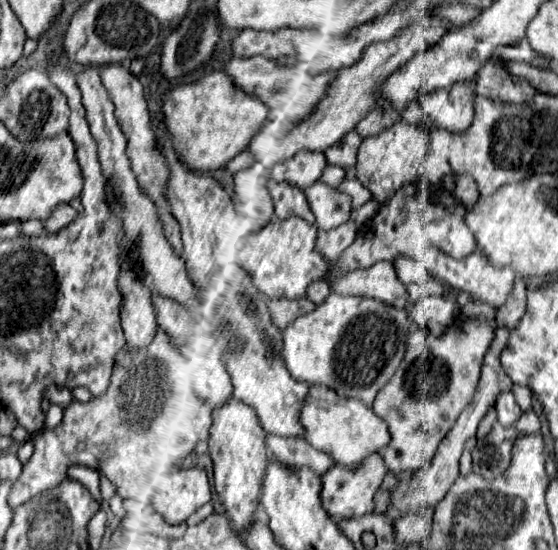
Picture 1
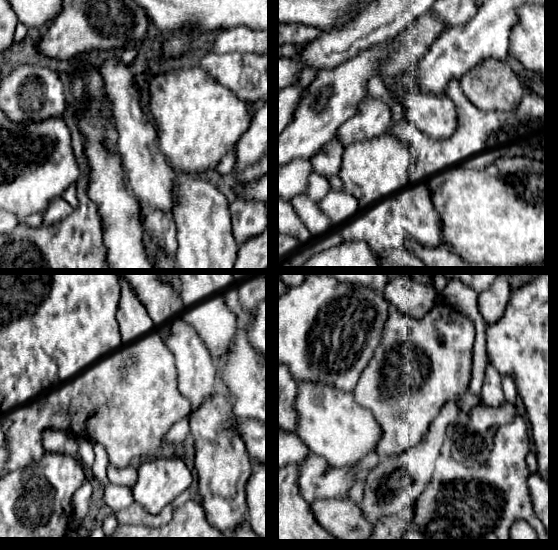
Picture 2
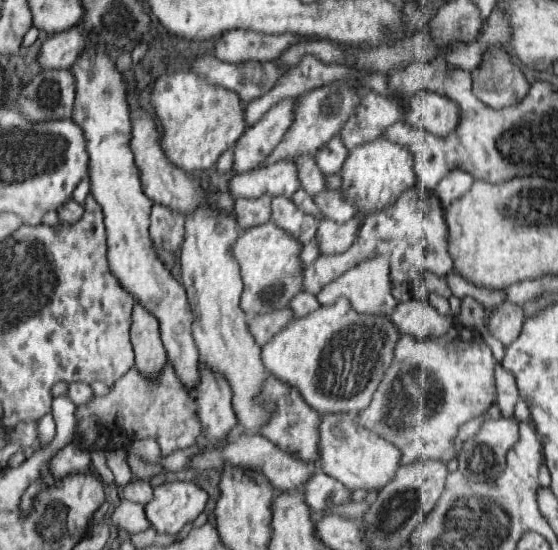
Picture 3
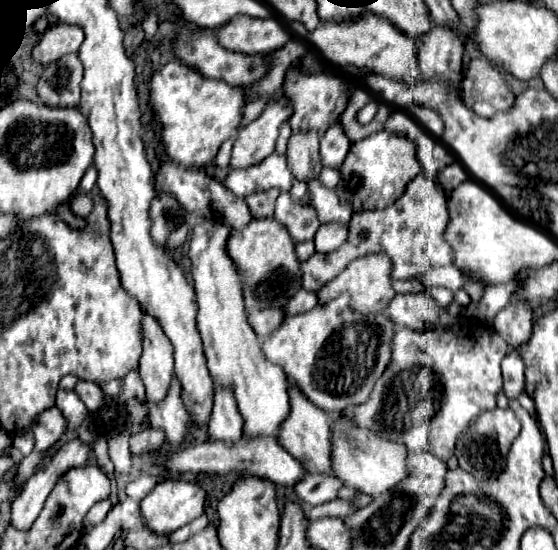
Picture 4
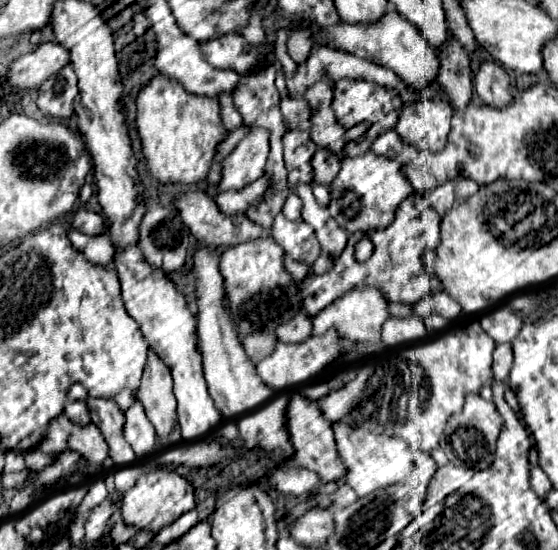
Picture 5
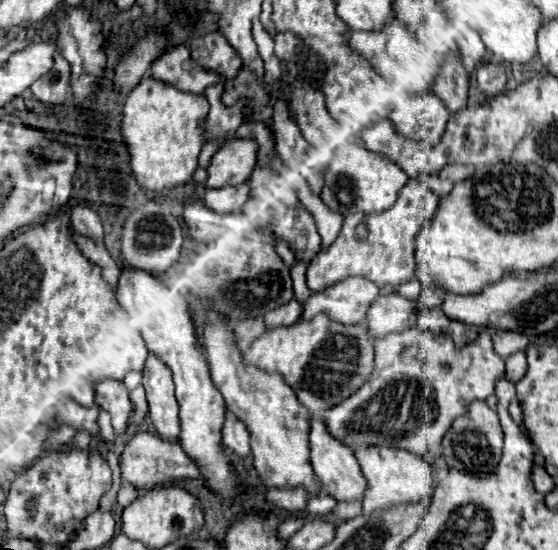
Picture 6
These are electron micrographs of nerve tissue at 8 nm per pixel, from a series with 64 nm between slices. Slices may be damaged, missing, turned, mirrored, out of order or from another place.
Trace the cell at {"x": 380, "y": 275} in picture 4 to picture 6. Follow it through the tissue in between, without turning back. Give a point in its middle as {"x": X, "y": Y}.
{"x": 346, "y": 302}

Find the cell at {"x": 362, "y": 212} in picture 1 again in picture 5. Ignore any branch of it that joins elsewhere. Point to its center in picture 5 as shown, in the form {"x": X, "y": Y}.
{"x": 324, "y": 262}

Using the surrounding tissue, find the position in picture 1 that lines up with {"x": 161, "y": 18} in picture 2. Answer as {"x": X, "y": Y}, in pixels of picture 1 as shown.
{"x": 169, "y": 26}

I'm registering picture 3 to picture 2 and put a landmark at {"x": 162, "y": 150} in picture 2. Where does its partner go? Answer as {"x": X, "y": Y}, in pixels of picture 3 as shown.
{"x": 170, "y": 149}

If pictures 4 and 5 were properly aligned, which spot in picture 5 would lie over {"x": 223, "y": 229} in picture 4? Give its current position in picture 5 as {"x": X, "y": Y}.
{"x": 222, "y": 245}

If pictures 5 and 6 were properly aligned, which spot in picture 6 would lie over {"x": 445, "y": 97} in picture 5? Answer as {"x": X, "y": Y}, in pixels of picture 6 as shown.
{"x": 445, "y": 87}

